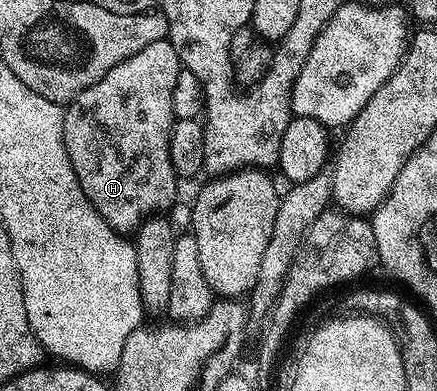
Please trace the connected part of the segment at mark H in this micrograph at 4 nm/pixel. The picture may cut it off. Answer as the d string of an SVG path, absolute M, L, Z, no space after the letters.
M168 38L159 39L154 41L154 45L146 45L146 49L138 49L138 53L134 53L134 57L126 57L126 61L114 65L114 69L110 69L106 73L106 77L102 77L102 81L90 85L90 89L82 89L82 93L74 96L71 103L64 107L64 148L70 157L70 165L74 165L78 185L82 185L82 193L86 193L90 205L94 205L94 209L98 209L98 213L104 218L106 225L110 225L116 232L135 232L136 228L141 223L145 223L147 219L164 213L164 210L176 199L178 180L174 173L174 165L170 161L170 133L176 119L172 108L174 81L178 81L178 73L181 69L182 64L172 42Z

